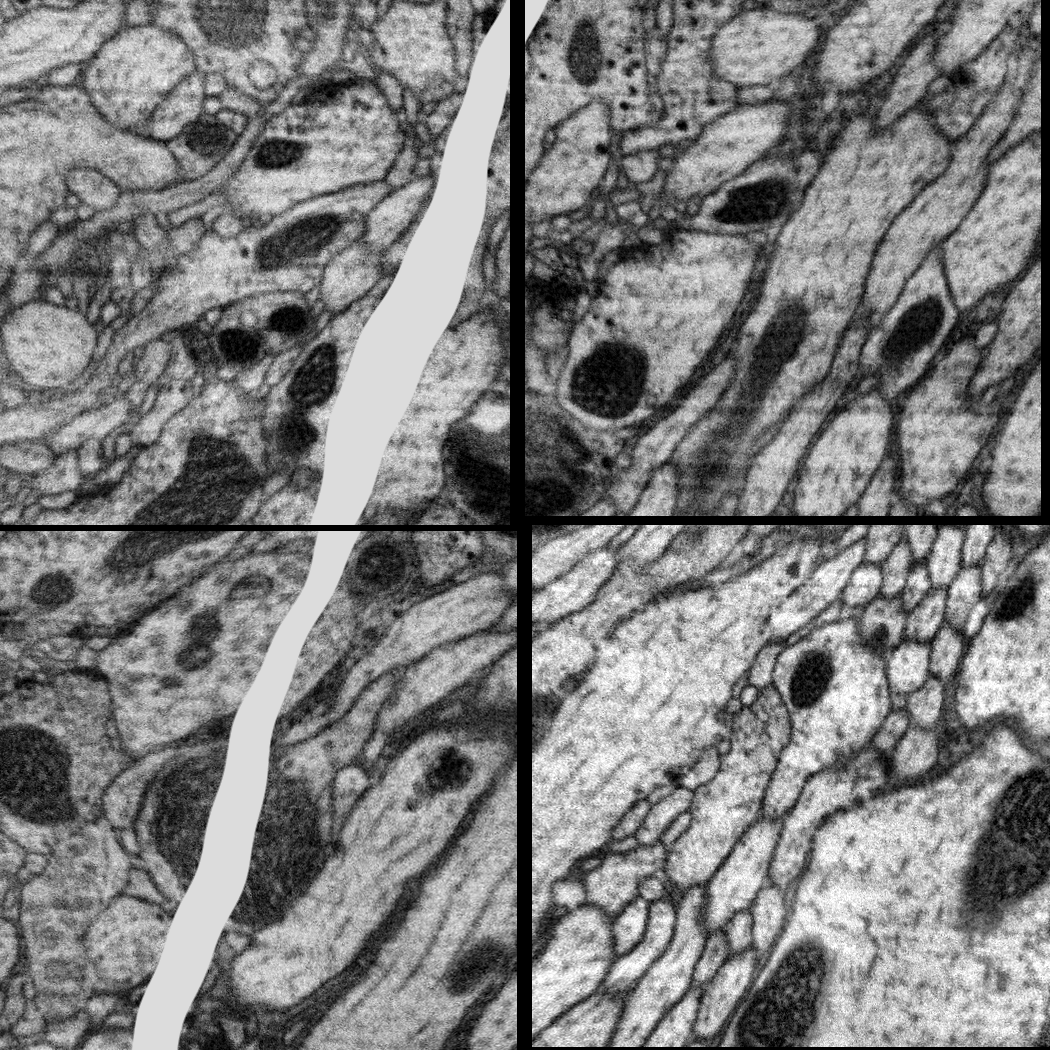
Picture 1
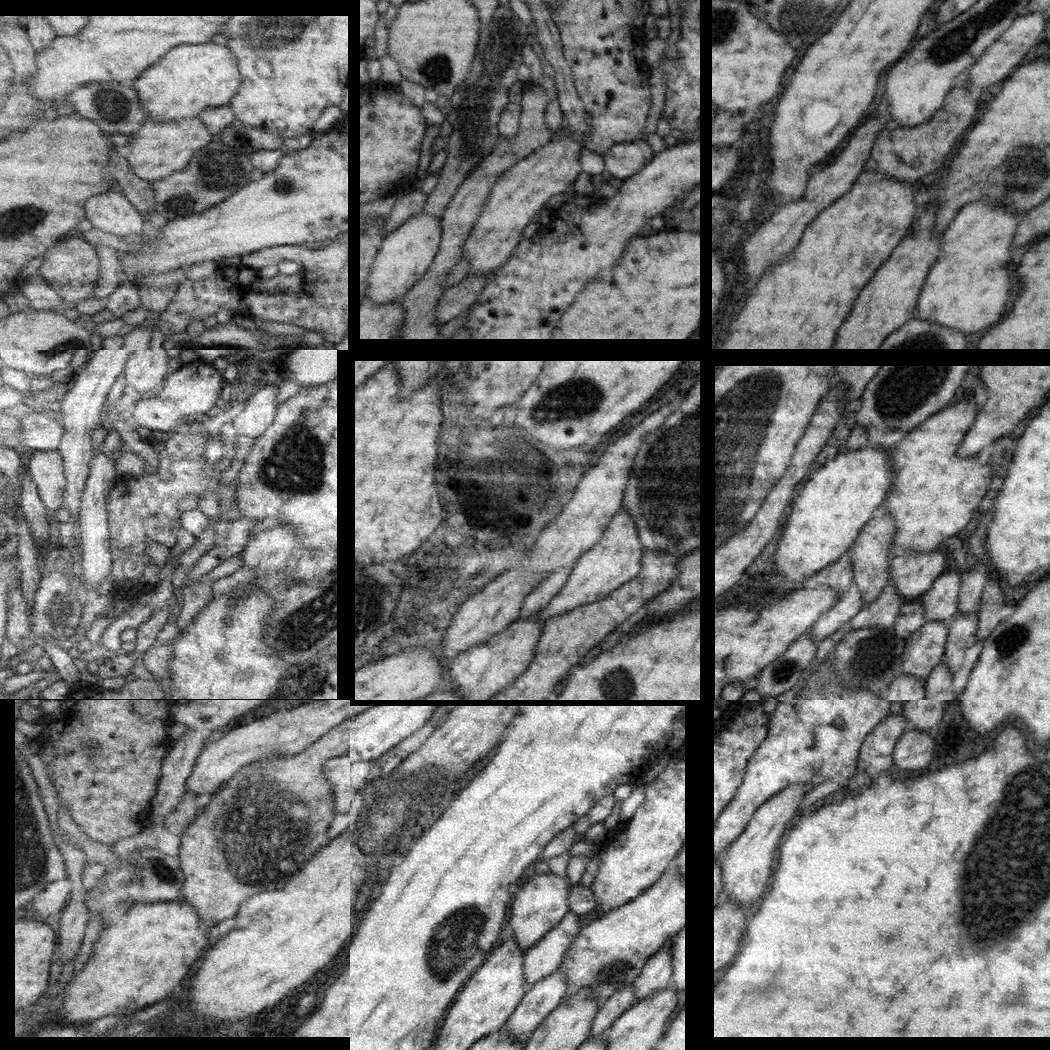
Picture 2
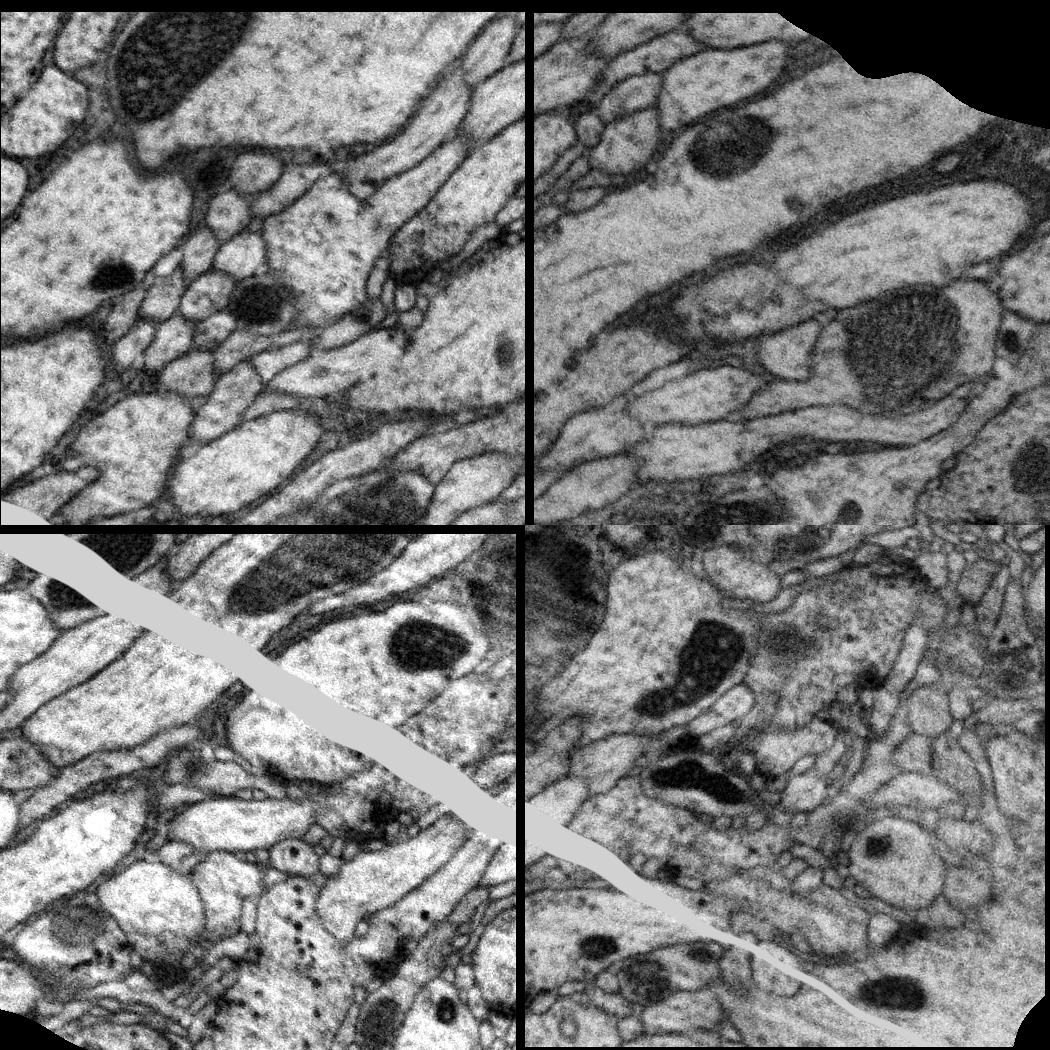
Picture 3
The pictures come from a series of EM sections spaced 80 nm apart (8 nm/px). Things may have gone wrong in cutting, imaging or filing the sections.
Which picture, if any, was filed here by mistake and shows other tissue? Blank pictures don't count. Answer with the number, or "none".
none

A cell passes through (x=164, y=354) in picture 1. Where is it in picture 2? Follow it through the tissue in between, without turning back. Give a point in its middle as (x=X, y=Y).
(x=148, y=369)

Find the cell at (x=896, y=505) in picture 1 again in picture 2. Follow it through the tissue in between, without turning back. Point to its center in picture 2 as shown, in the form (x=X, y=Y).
(x=914, y=572)

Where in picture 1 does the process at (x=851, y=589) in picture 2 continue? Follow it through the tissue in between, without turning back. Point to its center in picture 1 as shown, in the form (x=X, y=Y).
(x=865, y=585)

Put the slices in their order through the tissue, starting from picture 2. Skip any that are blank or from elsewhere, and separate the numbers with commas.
2, 3, 1

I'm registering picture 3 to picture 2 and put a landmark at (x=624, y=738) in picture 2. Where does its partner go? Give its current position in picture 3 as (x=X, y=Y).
(x=500, y=281)

